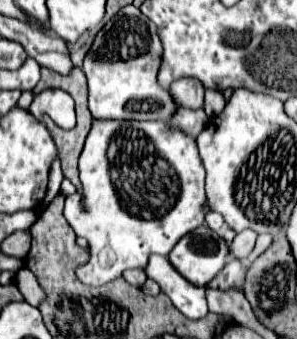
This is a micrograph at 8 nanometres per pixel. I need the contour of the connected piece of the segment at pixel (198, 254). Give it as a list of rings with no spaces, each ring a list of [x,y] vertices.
[[[207,226],[183,236],[169,254],[171,264],[195,286],[207,286],[229,260],[229,244]]]

